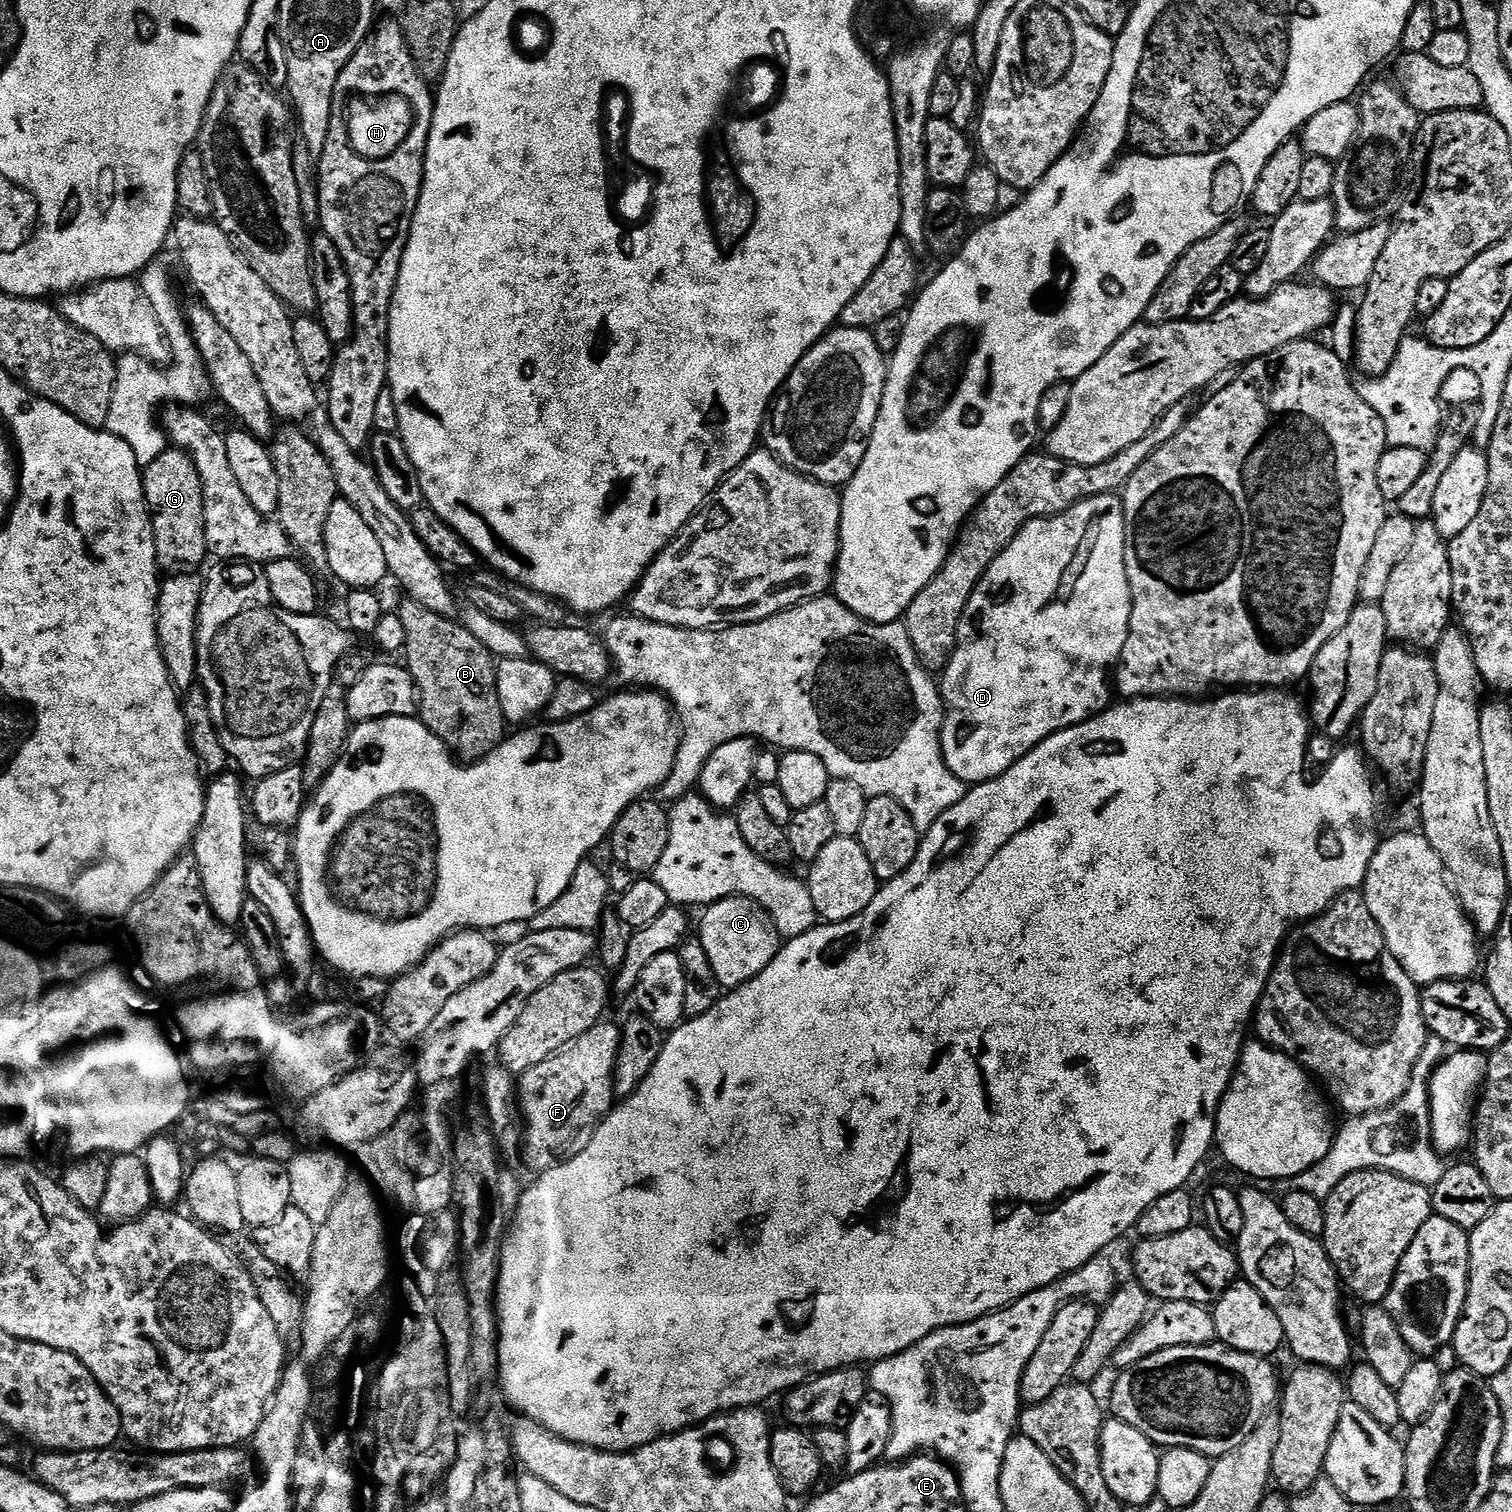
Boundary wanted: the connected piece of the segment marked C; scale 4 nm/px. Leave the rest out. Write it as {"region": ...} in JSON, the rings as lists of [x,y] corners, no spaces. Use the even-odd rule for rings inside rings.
{"region":[[[731,896],[709,905],[703,912],[698,939],[721,987],[731,990],[745,984],[760,974],[780,952],[781,934],[772,916],[756,900]]]}

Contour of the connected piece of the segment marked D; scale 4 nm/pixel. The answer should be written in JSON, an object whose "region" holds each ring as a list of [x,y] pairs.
{"region":[[[1107,492],[1101,496],[1091,496],[1089,500],[1080,500],[1057,516],[1039,516],[1036,520],[1025,522],[1022,530],[1018,530],[1018,534],[1005,546],[1002,554],[998,554],[998,558],[994,558],[994,562],[986,569],[974,594],[970,594],[970,602],[966,602],[966,610],[958,622],[956,649],[950,662],[944,667],[944,681],[941,679],[938,684],[946,709],[944,728],[940,731],[940,749],[948,769],[968,786],[993,780],[1006,774],[1010,766],[1030,754],[1030,750],[1034,750],[1046,738],[1100,715],[1110,704],[1110,669],[1119,661],[1122,646],[1126,646],[1131,613],[1132,591],[1126,578],[1124,505],[1119,495]]]}

